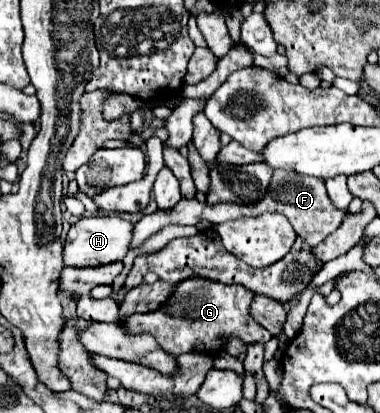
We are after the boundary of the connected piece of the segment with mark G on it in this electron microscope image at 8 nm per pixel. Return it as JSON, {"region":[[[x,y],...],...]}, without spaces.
{"region":[[[185,279],[177,285],[175,293],[167,299],[167,303],[153,313],[135,313],[131,315],[123,325],[127,333],[149,333],[157,339],[157,343],[173,353],[189,353],[189,351],[201,351],[209,355],[217,355],[223,345],[231,337],[239,337],[247,345],[251,343],[267,343],[271,339],[271,333],[257,325],[257,321],[249,315],[249,305],[253,301],[255,293],[241,285],[221,285],[207,279]]]}

